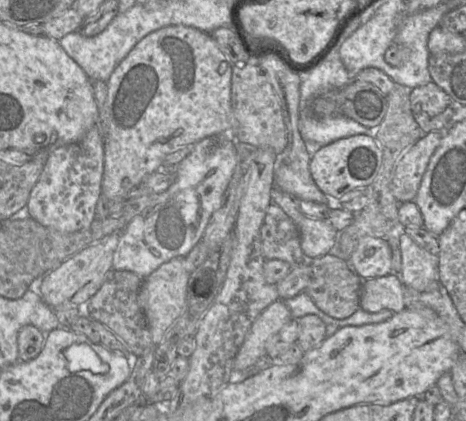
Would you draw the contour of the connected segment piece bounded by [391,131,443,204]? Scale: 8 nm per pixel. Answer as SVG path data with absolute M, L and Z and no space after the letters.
M443 132L424 134L398 160L391 181L391 192L398 203L413 201L431 156L440 145Z

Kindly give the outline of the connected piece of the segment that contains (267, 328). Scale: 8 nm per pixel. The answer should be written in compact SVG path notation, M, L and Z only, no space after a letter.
M278 299L266 307L248 331L234 359L233 369L246 370L266 356L267 340L291 319L291 313L283 300Z

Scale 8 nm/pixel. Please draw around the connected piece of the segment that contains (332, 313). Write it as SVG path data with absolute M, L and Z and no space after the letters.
M353 272L346 278L312 278L304 291L322 312L335 319L345 319L360 308L362 283Z

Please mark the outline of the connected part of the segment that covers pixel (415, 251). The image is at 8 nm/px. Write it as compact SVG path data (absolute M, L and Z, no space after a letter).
M406 233L399 237L401 269L399 278L404 287L418 292L425 291L438 281L437 256L433 256L414 242Z

